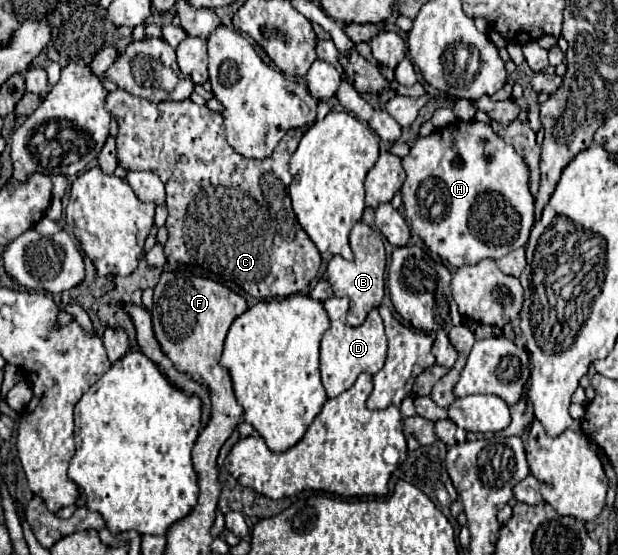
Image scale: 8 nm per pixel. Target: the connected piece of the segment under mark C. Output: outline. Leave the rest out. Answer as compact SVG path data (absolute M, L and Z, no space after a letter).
M116 89L108 93L104 105L118 121L118 165L126 171L152 171L166 185L168 243L164 245L164 255L168 263L200 267L208 273L218 275L224 281L238 285L244 293L260 301L288 297L308 287L308 283L316 277L320 269L320 253L312 239L306 235L306 231L300 227L288 195L288 187L292 183L288 161L302 139L302 129L290 129L270 157L246 159L228 145L224 117L218 111L196 105L190 99L152 103L148 99L140 99L122 89Z

